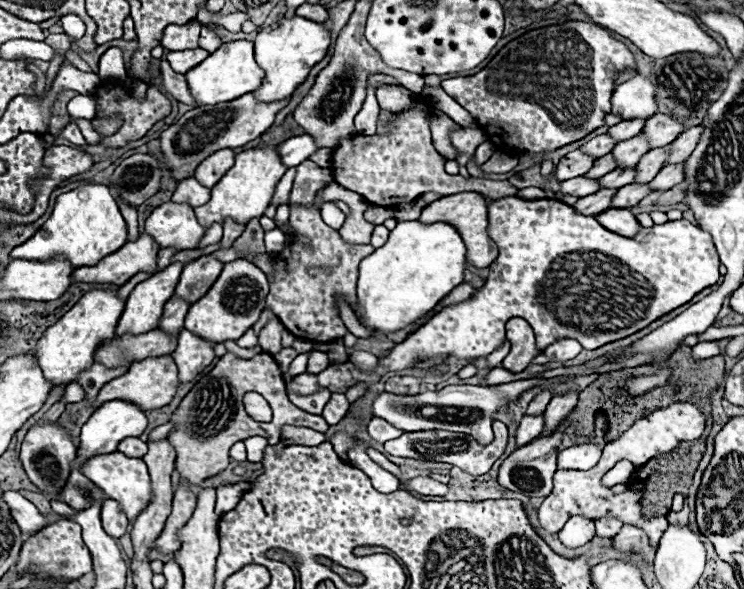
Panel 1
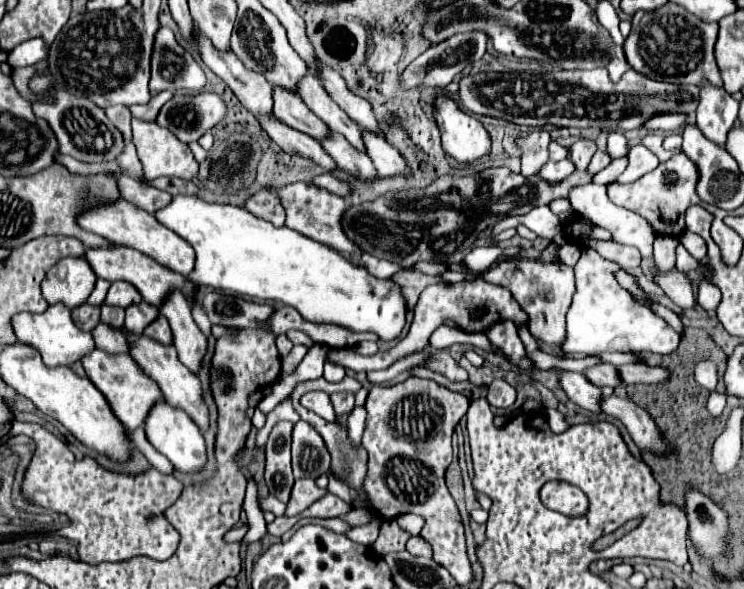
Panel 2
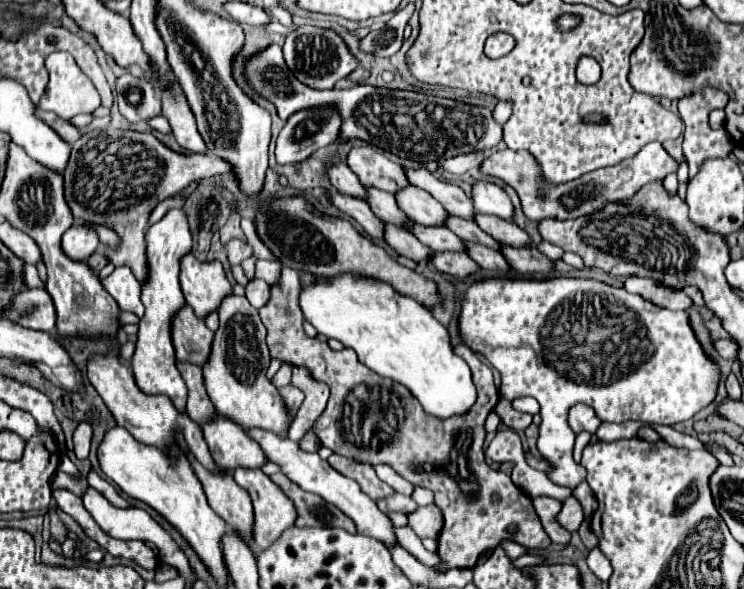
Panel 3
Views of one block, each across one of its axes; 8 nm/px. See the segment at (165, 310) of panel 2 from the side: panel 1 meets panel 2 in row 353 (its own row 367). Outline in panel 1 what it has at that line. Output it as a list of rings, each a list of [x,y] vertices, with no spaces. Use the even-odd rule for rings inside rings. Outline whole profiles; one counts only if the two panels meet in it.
[[[182,330],[178,336],[178,346],[170,354],[178,366],[178,378],[182,384],[190,382],[214,360],[214,344]]]

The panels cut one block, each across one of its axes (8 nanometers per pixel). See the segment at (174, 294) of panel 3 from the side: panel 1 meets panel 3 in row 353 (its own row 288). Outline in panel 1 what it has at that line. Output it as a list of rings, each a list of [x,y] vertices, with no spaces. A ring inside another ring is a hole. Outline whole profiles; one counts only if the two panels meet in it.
[[[170,264],[148,280],[140,282],[126,300],[126,308],[116,326],[116,334],[150,332],[158,326],[164,304],[172,298],[182,264]]]

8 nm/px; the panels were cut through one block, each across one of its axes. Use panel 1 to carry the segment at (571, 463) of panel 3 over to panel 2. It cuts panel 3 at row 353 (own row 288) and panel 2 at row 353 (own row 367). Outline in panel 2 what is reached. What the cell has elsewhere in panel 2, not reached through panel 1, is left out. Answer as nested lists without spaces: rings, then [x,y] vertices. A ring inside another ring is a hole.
[[[462,280],[462,282],[456,282],[456,284],[432,284],[420,294],[420,300],[414,308],[414,322],[410,326],[408,336],[404,340],[400,340],[394,348],[390,348],[386,352],[378,352],[374,356],[360,356],[352,348],[330,350],[328,360],[336,362],[336,364],[342,364],[344,368],[352,368],[356,372],[360,372],[360,370],[364,370],[364,372],[386,370],[396,360],[400,360],[408,354],[420,352],[426,346],[430,346],[430,334],[440,324],[444,324],[444,320],[452,320],[460,330],[466,328],[468,332],[478,332],[478,330],[484,332],[488,326],[492,326],[494,322],[502,322],[502,320],[512,320],[516,324],[516,328],[528,326],[526,312],[518,306],[518,302],[514,302],[514,298],[504,290],[504,286],[490,284],[486,280]]]

